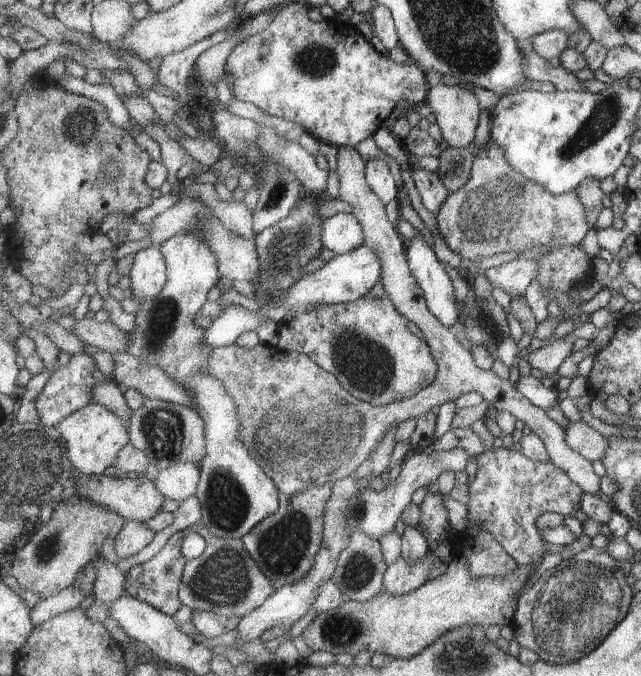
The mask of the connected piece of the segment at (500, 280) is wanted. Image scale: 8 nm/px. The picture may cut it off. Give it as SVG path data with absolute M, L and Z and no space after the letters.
M515 259L507 264L489 268L485 271L487 279L511 298L525 298L527 288L537 279L539 264L537 259Z

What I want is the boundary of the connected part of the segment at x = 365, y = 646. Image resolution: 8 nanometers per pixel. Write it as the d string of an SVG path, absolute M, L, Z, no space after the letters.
M461 558L454 559L448 564L447 571L439 578L430 579L421 588L417 588L414 592L405 595L393 595L390 593L380 593L372 600L366 602L346 601L338 608L325 613L319 613L313 622L302 632L308 647L312 651L326 651L331 654L349 654L353 657L359 652L367 651L375 654L379 652L389 659L411 659L418 656L434 644L449 630L455 630L459 626L493 626L497 624L501 628L503 626L512 627L515 614L517 613L519 594L523 594L525 586L530 579L536 579L540 575L543 568L536 566L521 566L511 572L507 577L487 576L483 578L475 578L471 576L469 564L467 560Z

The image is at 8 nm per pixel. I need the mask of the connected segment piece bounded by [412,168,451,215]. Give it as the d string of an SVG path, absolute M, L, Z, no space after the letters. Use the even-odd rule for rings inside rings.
M412 168L412 177L424 207L433 215L439 213L451 194L439 174L427 172L423 168Z

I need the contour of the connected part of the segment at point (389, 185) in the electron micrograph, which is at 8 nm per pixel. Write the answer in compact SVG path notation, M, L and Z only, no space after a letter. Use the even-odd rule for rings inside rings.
M382 155L367 159L366 180L369 187L385 205L389 204L391 200L397 201L400 197L399 183L393 176L386 158Z

